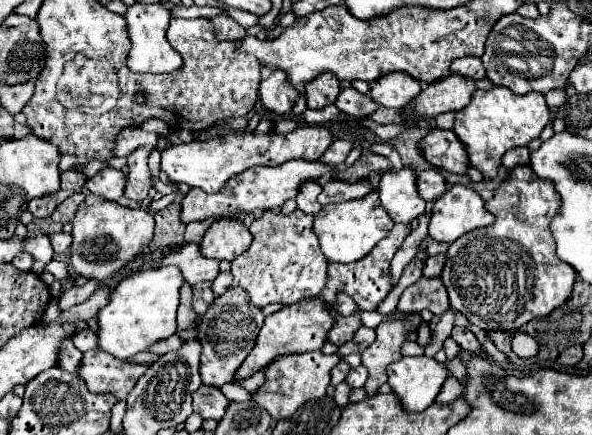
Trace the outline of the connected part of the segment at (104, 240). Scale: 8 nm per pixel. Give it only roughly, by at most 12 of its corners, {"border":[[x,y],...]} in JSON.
{"border":[[85,194],[71,266],[105,280],[149,248],[153,216]]}

